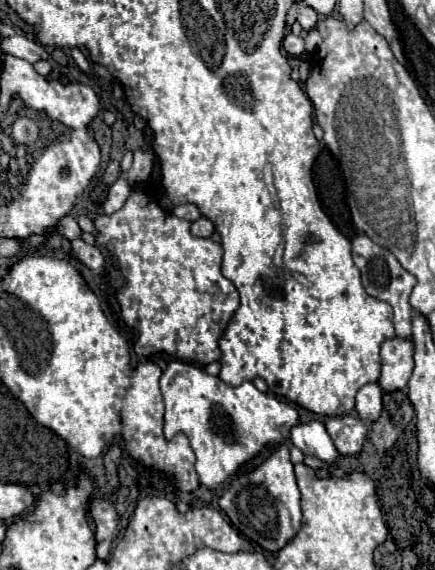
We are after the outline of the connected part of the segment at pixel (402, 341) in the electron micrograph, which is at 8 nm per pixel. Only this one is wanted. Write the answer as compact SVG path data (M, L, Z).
M388 338L382 342L382 376L378 380L380 388L386 392L404 388L412 376L414 344L410 338Z

